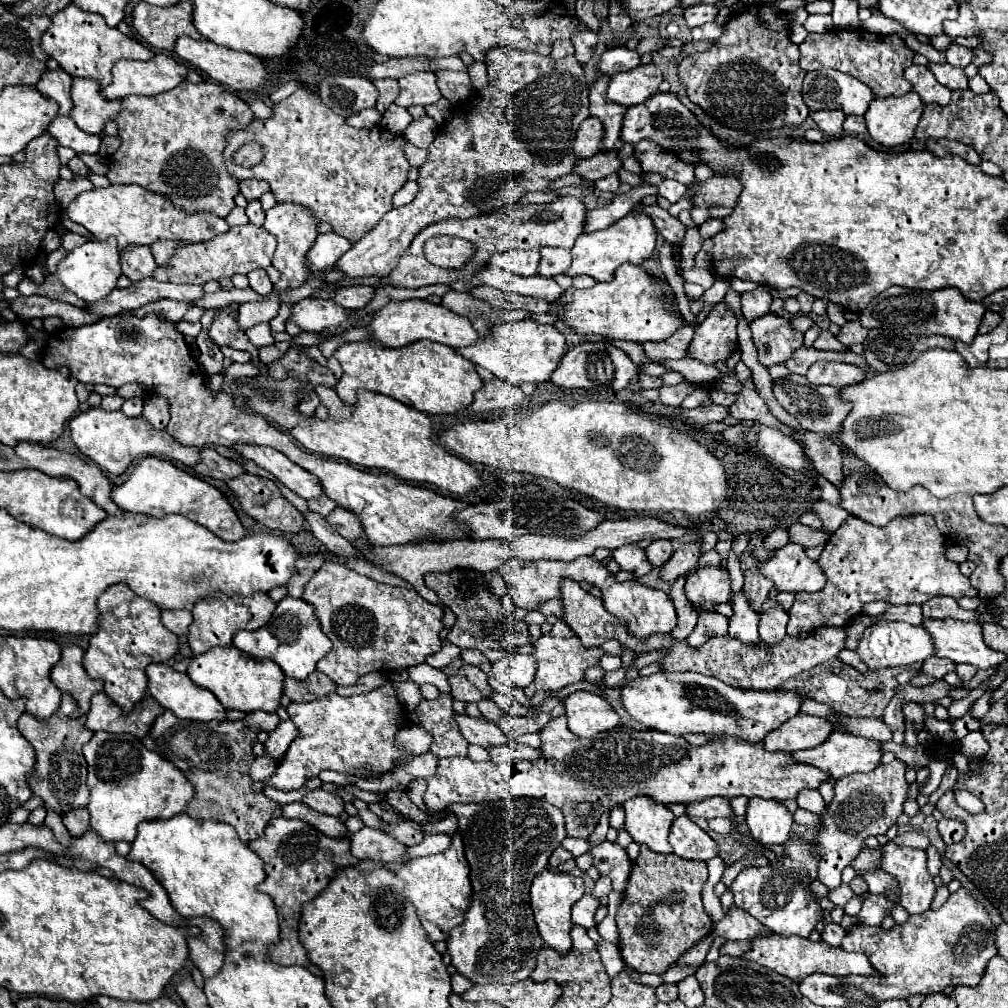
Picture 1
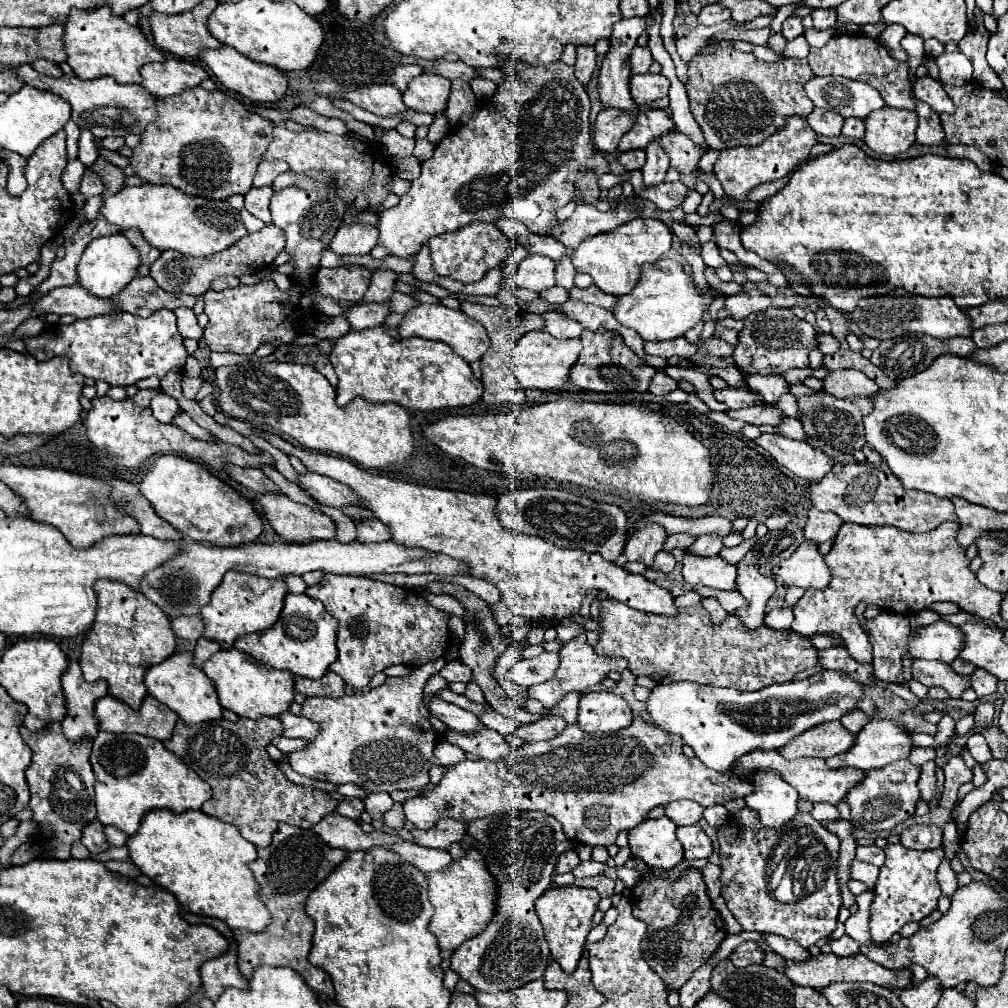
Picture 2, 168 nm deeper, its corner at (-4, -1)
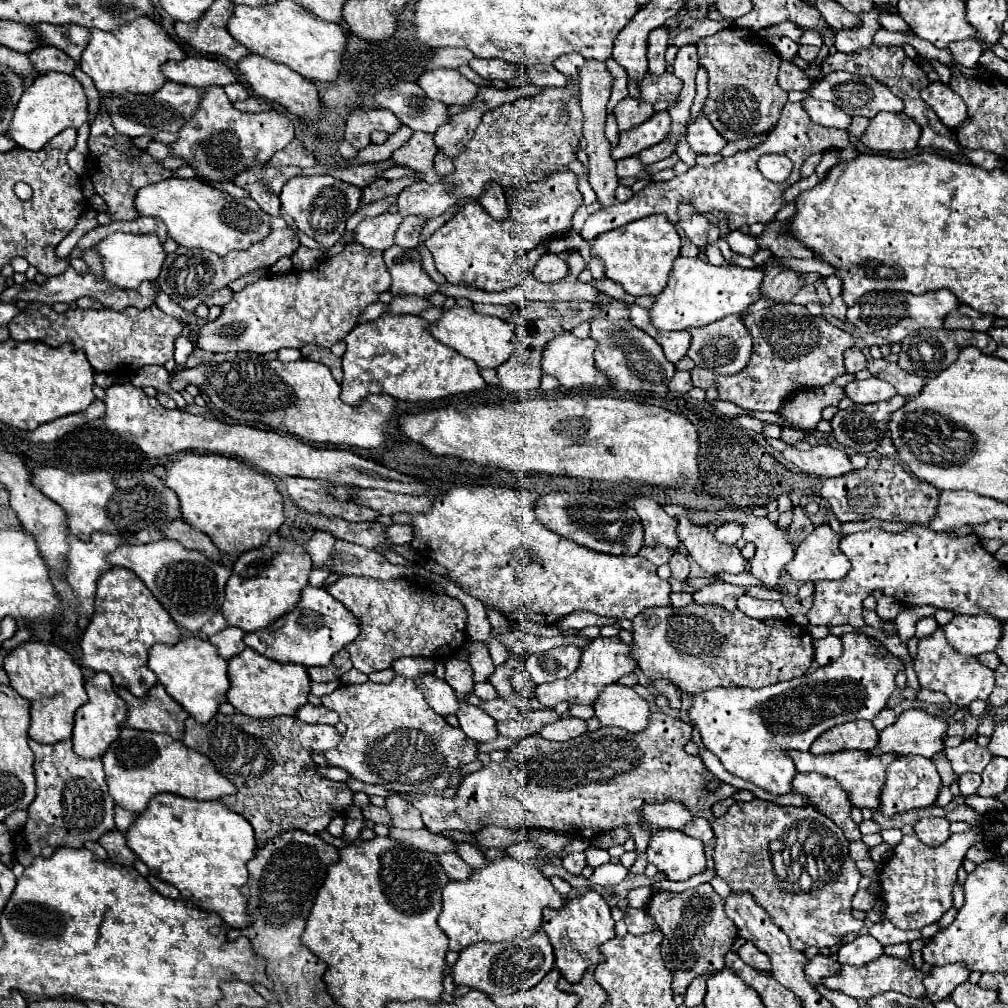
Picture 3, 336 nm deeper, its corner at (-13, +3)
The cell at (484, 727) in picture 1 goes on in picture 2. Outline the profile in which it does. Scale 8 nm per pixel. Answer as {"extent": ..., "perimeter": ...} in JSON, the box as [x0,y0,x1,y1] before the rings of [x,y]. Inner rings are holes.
{"extent":[427,695,481,733],"perimeter":[[[433,695],[429,701],[427,701],[427,707],[429,707],[429,713],[433,717],[437,717],[439,721],[443,721],[449,729],[453,731],[459,731],[459,733],[475,733],[479,727],[481,727],[481,721],[461,709],[461,707],[455,707],[443,699],[439,699],[439,695]]]}

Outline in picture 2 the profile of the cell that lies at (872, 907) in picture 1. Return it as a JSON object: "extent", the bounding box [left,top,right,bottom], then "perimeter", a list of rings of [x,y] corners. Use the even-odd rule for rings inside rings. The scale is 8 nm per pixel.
{"extent":[871,843,943,943],"perimeter":[[[889,843],[885,847],[885,863],[881,867],[877,885],[875,885],[875,901],[871,905],[871,935],[875,943],[887,943],[899,929],[911,921],[921,921],[937,909],[937,899],[941,897],[937,883],[937,867],[943,861],[943,847],[931,851],[915,851],[907,849],[901,843]]]}

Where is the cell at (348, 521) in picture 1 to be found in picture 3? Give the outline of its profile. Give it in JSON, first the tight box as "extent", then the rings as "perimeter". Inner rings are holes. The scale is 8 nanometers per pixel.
{"extent":[386,523,412,545],"perimeter":[[[392,523],[386,527],[386,541],[392,545],[406,545],[412,541],[412,527],[410,525],[400,525]]]}

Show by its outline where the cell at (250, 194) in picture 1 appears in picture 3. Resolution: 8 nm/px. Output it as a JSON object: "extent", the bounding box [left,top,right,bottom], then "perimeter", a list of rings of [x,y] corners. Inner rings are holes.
{"extent":[268,139,316,167],"perimeter":[[[294,139],[288,147],[282,151],[274,153],[274,157],[268,161],[270,167],[280,167],[280,165],[296,165],[296,167],[312,167],[316,159]]]}

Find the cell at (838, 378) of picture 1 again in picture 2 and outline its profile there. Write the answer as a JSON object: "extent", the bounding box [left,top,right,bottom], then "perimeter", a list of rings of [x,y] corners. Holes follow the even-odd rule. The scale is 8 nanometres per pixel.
{"extent":[823,369,879,399],"perimeter":[[[839,369],[833,371],[829,377],[823,379],[825,387],[823,391],[837,397],[837,399],[849,399],[849,397],[873,397],[879,387],[875,381],[871,381],[865,373],[855,369]]]}

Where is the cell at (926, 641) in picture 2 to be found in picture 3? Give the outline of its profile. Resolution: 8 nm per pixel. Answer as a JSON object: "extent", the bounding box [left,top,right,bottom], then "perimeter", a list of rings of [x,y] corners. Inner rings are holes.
{"extent":[940,615,1000,657],"perimeter":[[[954,615],[954,619],[940,629],[954,651],[974,657],[994,651],[1000,639],[1000,621],[988,615]]]}

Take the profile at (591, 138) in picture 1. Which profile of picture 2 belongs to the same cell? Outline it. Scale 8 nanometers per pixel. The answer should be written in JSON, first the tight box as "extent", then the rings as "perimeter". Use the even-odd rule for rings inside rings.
{"extent":[593,109,635,153],"perimeter":[[[603,109],[597,115],[597,121],[593,125],[593,143],[599,151],[615,153],[621,137],[633,127],[635,117],[627,115],[627,111],[615,111],[615,109]]]}

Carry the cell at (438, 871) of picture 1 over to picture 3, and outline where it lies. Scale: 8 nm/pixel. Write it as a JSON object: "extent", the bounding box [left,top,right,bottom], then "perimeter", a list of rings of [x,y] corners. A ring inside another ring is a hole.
{"extent":[438,857,564,951],"perimeter":[[[500,857],[488,861],[486,867],[474,869],[466,881],[448,881],[442,891],[442,913],[438,917],[440,929],[450,939],[450,951],[462,951],[480,941],[504,941],[514,937],[528,937],[538,931],[542,923],[542,909],[560,909],[564,899],[554,885],[536,867],[514,857]]]}

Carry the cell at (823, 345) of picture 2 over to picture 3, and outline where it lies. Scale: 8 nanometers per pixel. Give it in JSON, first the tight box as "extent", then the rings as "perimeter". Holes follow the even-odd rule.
{"extent":[844,347,866,375],"perimeter":[[[850,347],[850,349],[846,349],[846,351],[848,351],[848,353],[844,353],[844,365],[846,365],[846,371],[848,371],[850,375],[866,367],[866,357],[864,357],[864,353],[862,353],[858,347]]]}

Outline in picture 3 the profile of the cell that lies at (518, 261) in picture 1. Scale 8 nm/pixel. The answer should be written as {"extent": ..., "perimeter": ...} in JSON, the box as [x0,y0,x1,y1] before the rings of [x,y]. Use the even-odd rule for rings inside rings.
{"extent":[532,253,568,283],"perimeter":[[[544,253],[532,271],[534,279],[540,283],[556,283],[568,275],[568,265],[554,253]]]}

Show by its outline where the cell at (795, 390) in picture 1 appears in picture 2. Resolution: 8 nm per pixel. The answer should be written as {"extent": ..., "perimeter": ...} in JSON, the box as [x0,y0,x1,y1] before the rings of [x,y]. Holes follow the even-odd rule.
{"extent":[797,393,873,455],"perimeter":[[[825,393],[803,395],[797,399],[801,409],[801,423],[803,431],[809,439],[821,443],[815,445],[825,453],[843,453],[851,455],[853,451],[865,447],[865,431],[863,431],[863,417],[873,411],[873,401],[869,397],[851,397],[851,399],[835,399]]]}

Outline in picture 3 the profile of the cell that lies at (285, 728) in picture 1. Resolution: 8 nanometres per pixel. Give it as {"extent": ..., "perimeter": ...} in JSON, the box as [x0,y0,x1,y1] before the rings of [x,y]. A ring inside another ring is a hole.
{"extent":[296,703,338,725],"perimeter":[[[306,703],[304,707],[298,709],[296,717],[302,723],[324,723],[324,725],[336,725],[338,723],[338,715],[334,711],[330,711],[330,709],[326,709],[324,705],[314,707],[314,705]]]}

